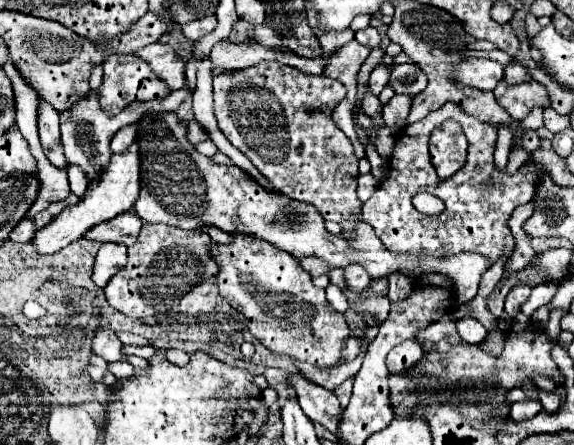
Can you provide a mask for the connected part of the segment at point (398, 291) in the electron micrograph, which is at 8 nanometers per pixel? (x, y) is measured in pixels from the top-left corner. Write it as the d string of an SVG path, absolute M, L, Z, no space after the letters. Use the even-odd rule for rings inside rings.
M392 273L388 277L388 283L387 297L390 303L407 298L414 287L412 280L400 273Z

